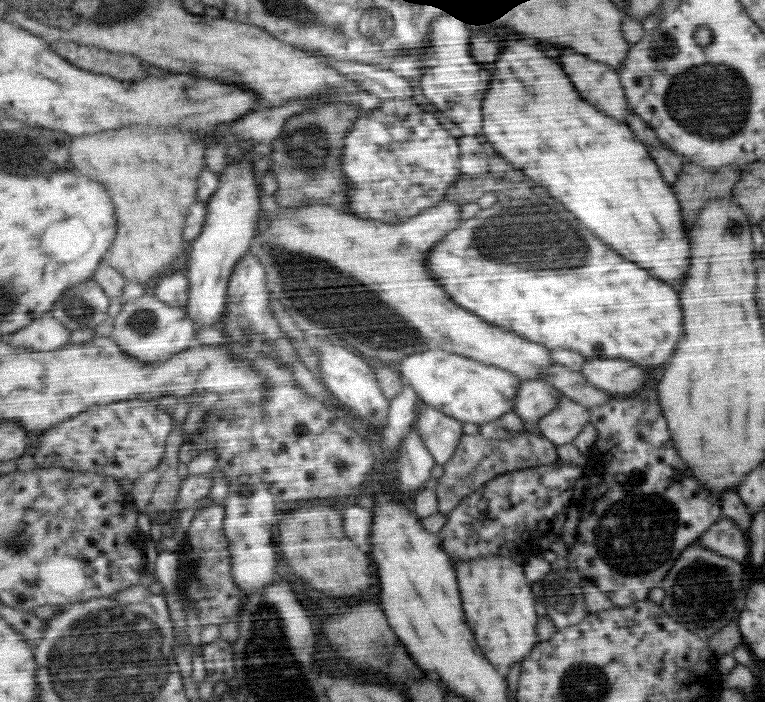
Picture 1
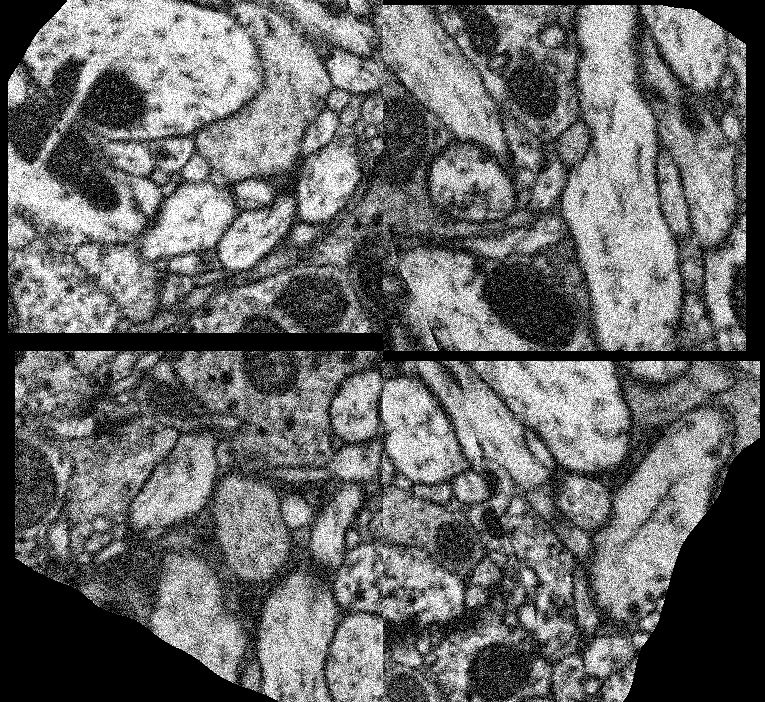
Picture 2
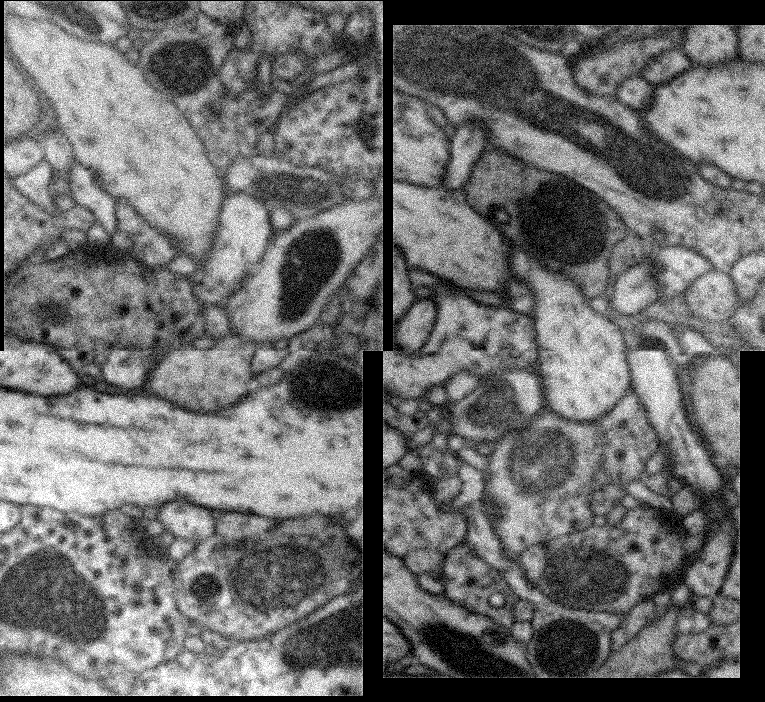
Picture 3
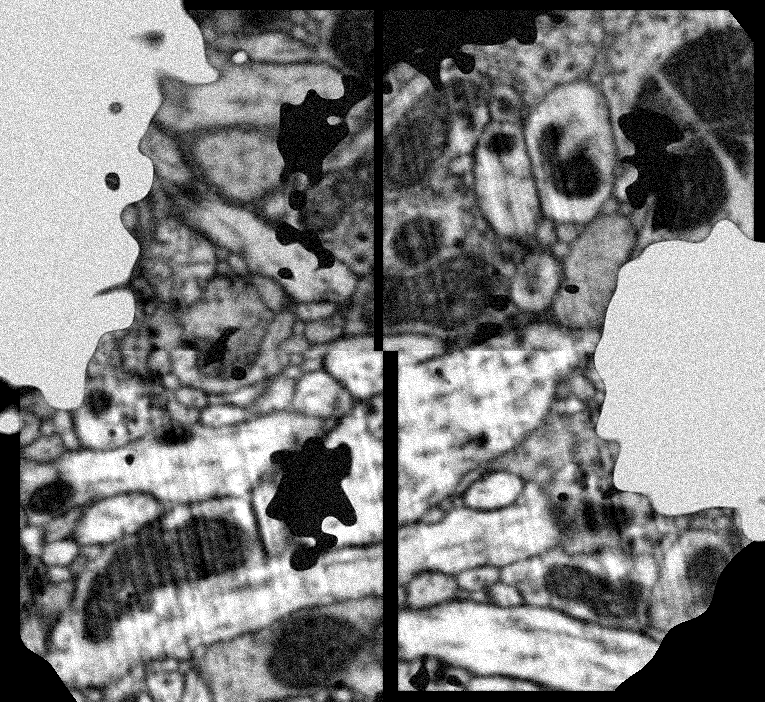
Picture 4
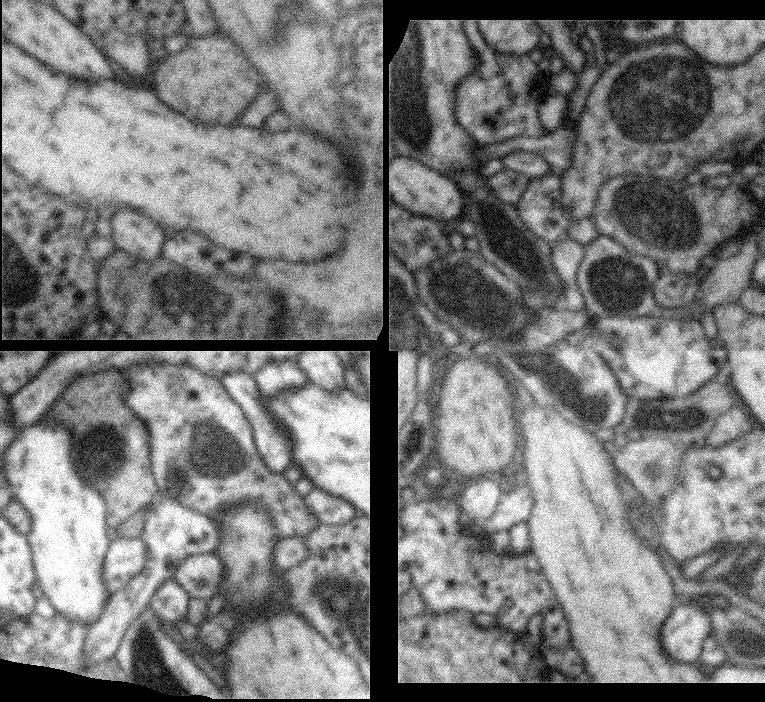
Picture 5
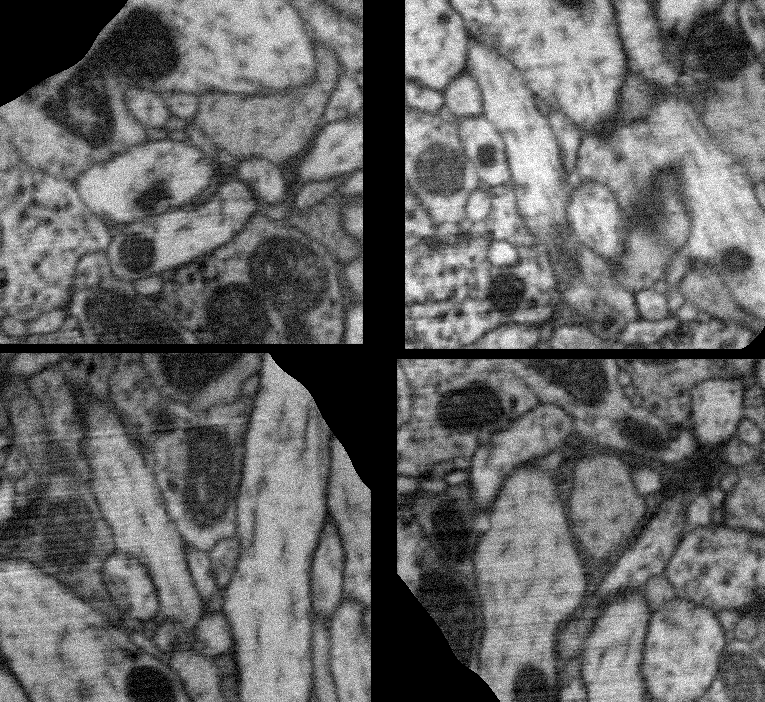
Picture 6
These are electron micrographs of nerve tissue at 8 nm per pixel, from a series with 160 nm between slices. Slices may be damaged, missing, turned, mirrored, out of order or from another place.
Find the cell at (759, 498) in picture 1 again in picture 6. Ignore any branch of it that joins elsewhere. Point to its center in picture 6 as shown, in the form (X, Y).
(573, 344)

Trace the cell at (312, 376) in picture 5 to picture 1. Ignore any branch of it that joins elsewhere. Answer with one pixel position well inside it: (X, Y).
(537, 399)

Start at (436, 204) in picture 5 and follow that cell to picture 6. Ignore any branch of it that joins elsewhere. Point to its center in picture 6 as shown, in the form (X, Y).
(593, 217)

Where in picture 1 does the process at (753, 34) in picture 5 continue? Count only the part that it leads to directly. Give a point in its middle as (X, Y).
(500, 603)

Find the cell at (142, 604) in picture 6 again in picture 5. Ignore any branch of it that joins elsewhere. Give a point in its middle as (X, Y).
(326, 507)

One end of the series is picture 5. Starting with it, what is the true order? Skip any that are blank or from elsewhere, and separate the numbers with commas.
5, 3, 4, 6, 2, 1

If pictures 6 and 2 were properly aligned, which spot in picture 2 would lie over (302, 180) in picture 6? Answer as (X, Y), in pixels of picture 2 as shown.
(306, 202)

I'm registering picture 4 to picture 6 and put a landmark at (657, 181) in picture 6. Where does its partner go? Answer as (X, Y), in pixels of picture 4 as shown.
(184, 574)

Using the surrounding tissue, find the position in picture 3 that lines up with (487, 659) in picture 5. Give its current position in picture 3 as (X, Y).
(79, 299)

